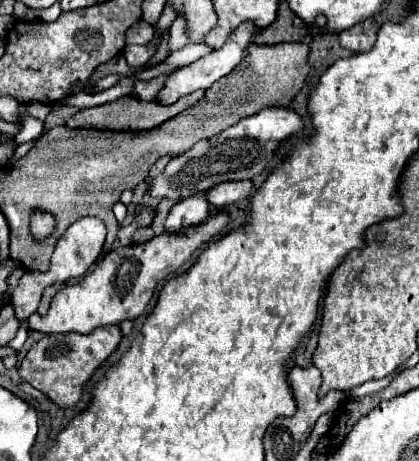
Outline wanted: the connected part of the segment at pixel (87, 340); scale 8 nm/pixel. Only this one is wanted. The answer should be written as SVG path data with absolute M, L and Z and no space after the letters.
M104 326L92 334L48 334L38 340L20 364L20 376L34 388L42 390L60 408L70 408L80 402L82 390L92 374L116 352L122 340L122 330L118 326Z

